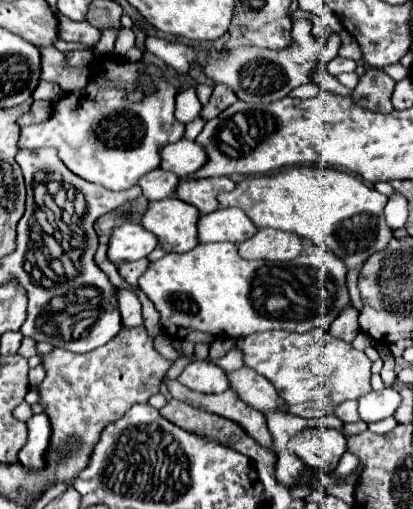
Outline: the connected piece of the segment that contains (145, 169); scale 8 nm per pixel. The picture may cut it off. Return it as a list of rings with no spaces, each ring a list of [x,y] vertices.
[[[105,61],[103,71],[93,77],[93,81],[101,79],[137,81],[141,71],[147,71],[151,77],[155,77],[157,93],[145,95],[141,103],[127,103],[123,91],[99,89],[95,83],[91,83],[85,91],[63,97],[53,107],[51,119],[47,119],[45,123],[23,127],[19,147],[25,149],[57,147],[63,163],[75,175],[81,175],[83,179],[99,183],[111,191],[125,191],[137,185],[143,175],[159,167],[161,147],[179,141],[185,135],[185,125],[173,117],[177,95],[175,87],[161,79],[159,69],[155,65],[145,63]]]

